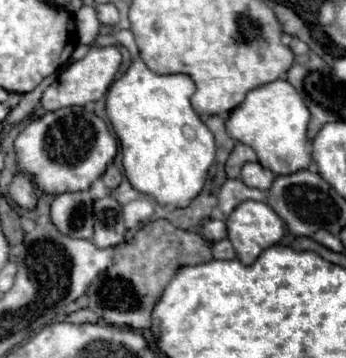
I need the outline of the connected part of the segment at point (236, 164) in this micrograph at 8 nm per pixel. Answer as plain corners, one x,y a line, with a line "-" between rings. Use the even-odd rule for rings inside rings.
236,143
236,147
232,149
232,153
226,161
228,177
240,177
240,171
242,171
244,163
250,163
250,161
256,161
256,153
248,145

